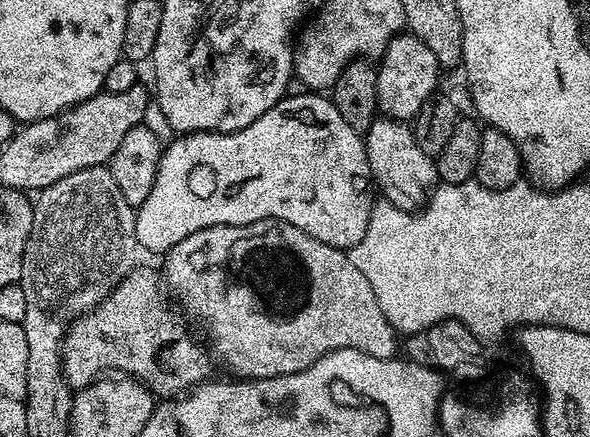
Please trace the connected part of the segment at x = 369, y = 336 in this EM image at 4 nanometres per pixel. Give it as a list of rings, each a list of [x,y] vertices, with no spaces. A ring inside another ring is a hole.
[[[259,220],[253,224],[210,226],[182,238],[182,242],[174,245],[163,257],[163,260],[162,280],[170,293],[171,299],[177,305],[180,303],[184,307],[184,310],[182,310],[183,315],[192,324],[193,322],[196,323],[204,331],[204,336],[208,339],[206,348],[211,355],[211,359],[219,367],[221,364],[226,371],[233,372],[231,374],[233,377],[242,380],[261,380],[262,378],[274,378],[286,374],[298,374],[309,368],[314,362],[318,362],[318,358],[322,358],[334,350],[358,350],[383,360],[391,360],[397,355],[398,342],[396,346],[396,339],[398,339],[398,333],[392,327],[392,323],[382,314],[382,310],[378,306],[378,298],[374,298],[374,290],[370,290],[370,282],[366,282],[362,270],[358,270],[358,266],[354,266],[354,262],[350,262],[345,249],[335,248],[326,242],[318,242],[318,238],[298,230],[298,226],[290,226],[281,220]]]

